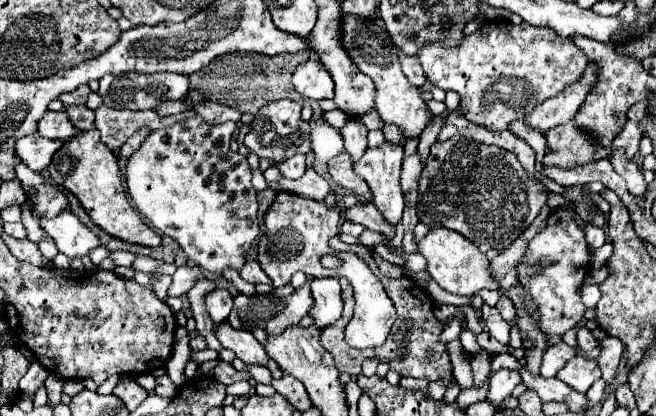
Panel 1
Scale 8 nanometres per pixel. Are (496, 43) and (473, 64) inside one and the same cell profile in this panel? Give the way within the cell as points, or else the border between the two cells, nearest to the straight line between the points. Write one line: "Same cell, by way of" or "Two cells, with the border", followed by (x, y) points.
Same cell, by way of (492, 51), (473, 63)

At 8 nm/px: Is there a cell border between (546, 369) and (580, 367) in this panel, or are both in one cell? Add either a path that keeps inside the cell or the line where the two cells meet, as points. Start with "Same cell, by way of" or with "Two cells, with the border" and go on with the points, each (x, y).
Two cells, with the border (556, 377), (559, 370), (569, 360), (579, 355)

